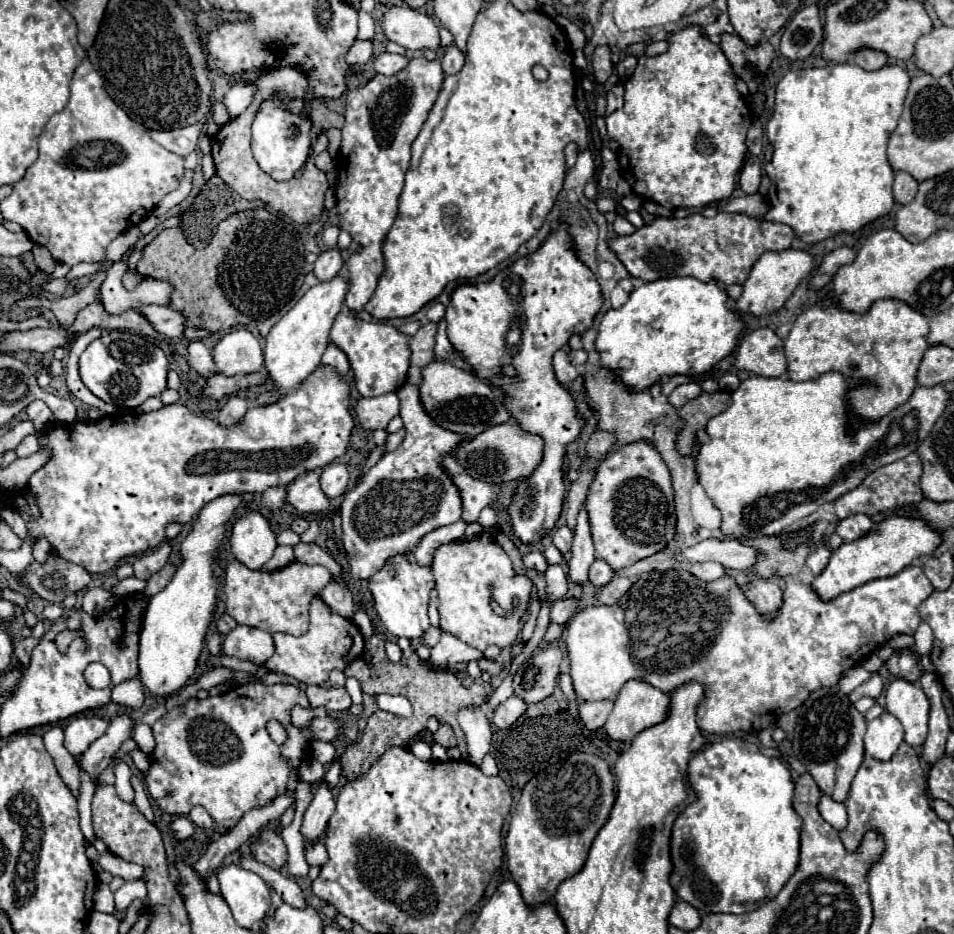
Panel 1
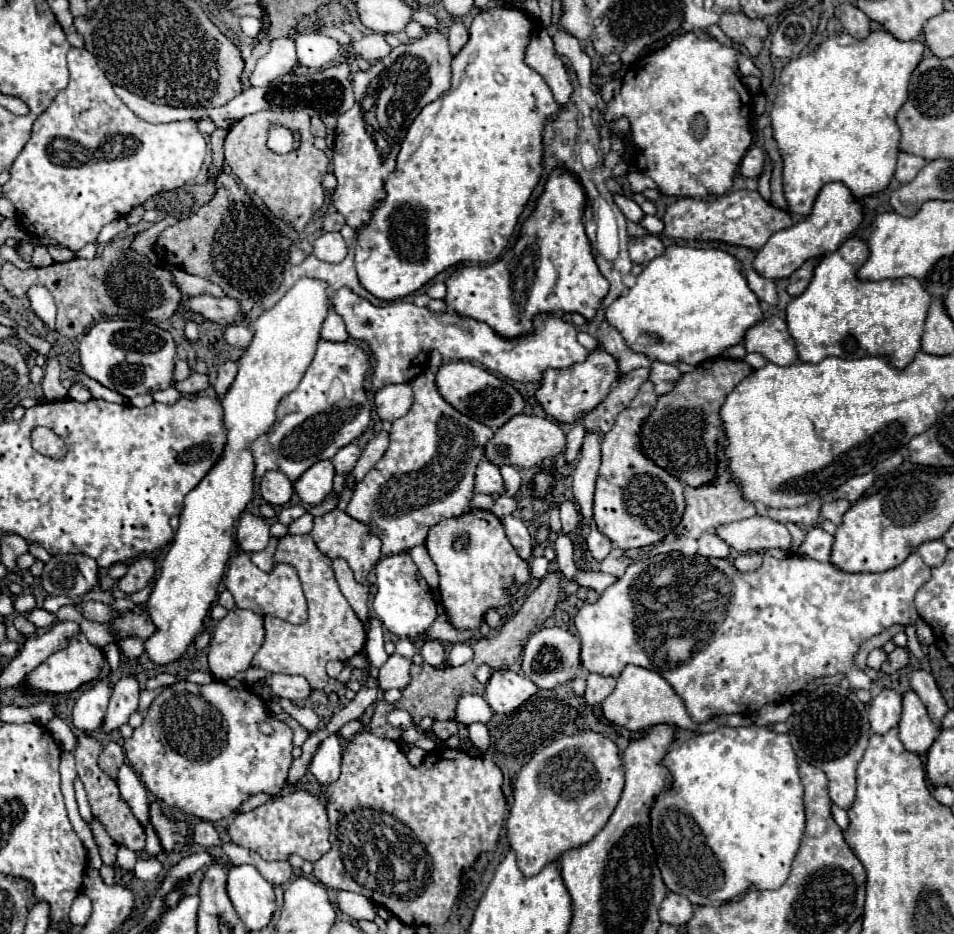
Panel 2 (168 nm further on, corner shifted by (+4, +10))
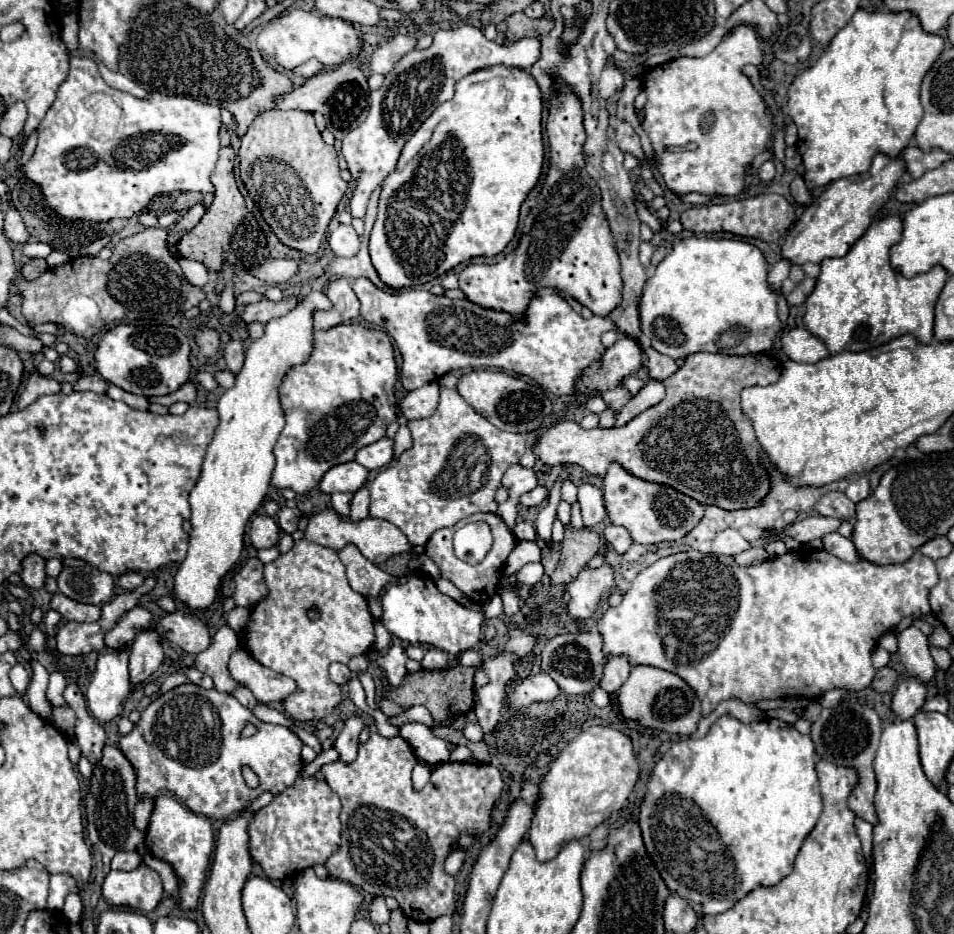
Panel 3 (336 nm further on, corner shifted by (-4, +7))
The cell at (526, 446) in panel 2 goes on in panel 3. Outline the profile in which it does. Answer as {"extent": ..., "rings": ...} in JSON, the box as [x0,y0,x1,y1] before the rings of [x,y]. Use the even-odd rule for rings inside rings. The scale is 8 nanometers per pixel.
{"extent":[533,353,781,511],"rings":[[[695,353],[685,359],[685,365],[679,367],[671,379],[665,379],[663,385],[667,395],[655,407],[649,407],[641,415],[637,415],[631,423],[619,429],[581,429],[575,421],[561,421],[547,431],[543,431],[535,445],[533,453],[543,461],[543,465],[581,465],[593,475],[605,475],[609,463],[619,463],[633,475],[647,479],[651,483],[665,483],[675,487],[677,491],[693,497],[703,505],[717,505],[727,511],[755,507],[769,491],[767,471],[759,465],[759,445],[755,443],[755,433],[751,431],[751,423],[743,419],[739,407],[739,393],[751,385],[771,385],[775,383],[777,371],[781,375],[781,363],[777,369],[777,361],[769,355],[745,355],[745,357],[729,357],[729,355],[711,355],[711,353]]]}

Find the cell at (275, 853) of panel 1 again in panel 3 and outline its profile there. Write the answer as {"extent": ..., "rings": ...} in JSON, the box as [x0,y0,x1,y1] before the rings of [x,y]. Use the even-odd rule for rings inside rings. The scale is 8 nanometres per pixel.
{"extent":[249,779,341,881],"rings":[[[297,779],[293,787],[275,795],[275,801],[259,809],[249,823],[249,853],[267,877],[283,881],[305,867],[325,863],[341,843],[341,803],[321,779]]]}

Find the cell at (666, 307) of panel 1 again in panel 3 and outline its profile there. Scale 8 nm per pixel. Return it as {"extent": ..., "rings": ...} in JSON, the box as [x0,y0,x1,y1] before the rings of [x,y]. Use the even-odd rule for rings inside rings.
{"extent":[639,237,781,359],"rings":[[[689,237],[673,245],[673,249],[657,265],[653,277],[643,289],[643,297],[639,303],[639,319],[643,335],[653,339],[653,349],[663,355],[669,355],[671,359],[687,359],[697,351],[723,355],[757,355],[773,347],[773,339],[781,329],[781,321],[777,317],[777,293],[769,291],[767,261],[763,253],[755,245],[745,241],[715,241],[709,237]]]}

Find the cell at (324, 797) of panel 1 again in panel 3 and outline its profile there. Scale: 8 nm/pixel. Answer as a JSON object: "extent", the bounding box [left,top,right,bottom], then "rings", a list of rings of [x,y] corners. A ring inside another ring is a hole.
{"extent":[335,717,363,763],"rings":[[[351,717],[345,721],[343,731],[335,739],[335,749],[339,753],[341,763],[353,763],[357,757],[357,745],[359,745],[359,733],[363,731],[363,719],[361,717]]]}

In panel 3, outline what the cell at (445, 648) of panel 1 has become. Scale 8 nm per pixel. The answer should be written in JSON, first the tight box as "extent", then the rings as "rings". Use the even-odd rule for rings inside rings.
{"extent":[421,649,447,671],"rings":[[[429,649],[421,661],[423,669],[429,669],[429,671],[439,671],[439,669],[445,669],[447,667],[447,653],[441,651],[441,649]]]}

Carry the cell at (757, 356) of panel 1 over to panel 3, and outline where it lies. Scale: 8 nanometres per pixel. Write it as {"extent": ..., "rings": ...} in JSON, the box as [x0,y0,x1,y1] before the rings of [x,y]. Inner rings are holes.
{"extent":[781,327,829,363],"rings":[[[803,327],[787,329],[781,335],[781,351],[791,361],[797,361],[797,363],[817,363],[817,361],[829,357],[829,351],[825,349],[823,341],[813,337]]]}

